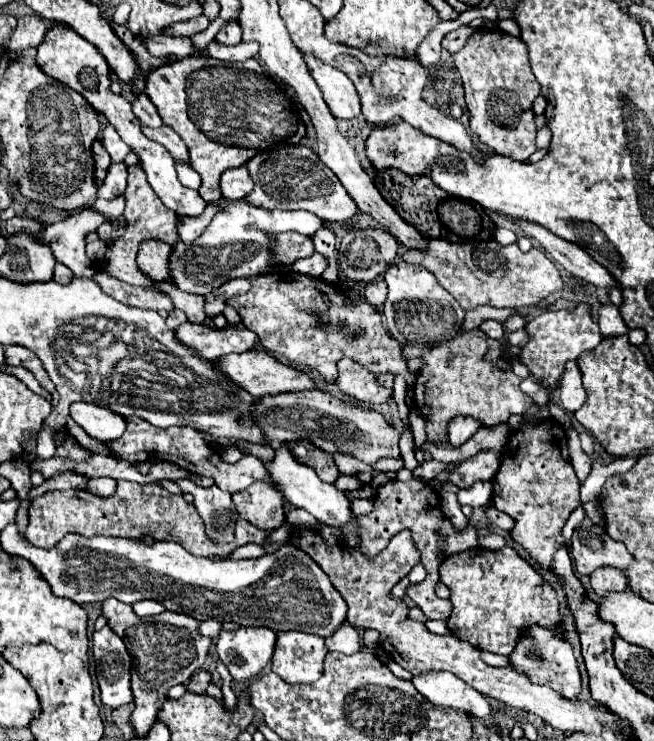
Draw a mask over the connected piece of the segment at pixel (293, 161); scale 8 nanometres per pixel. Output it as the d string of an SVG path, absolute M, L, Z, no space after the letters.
M281 144L277 148L271 148L267 152L255 154L245 166L255 182L255 188L249 196L243 200L265 208L265 210L307 210L319 216L323 222L345 222L355 212L357 206L337 180L337 176L315 160L313 150L297 148L291 144Z

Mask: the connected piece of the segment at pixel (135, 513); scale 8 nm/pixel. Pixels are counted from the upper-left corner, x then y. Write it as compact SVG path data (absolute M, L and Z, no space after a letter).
M119 480L117 492L109 498L99 498L87 490L65 490L65 492L47 492L41 498L31 500L29 504L29 528L25 538L37 548L53 548L65 534L79 532L83 536L125 536L141 538L151 536L153 540L171 540L181 544L187 552L195 556L225 556L241 544L247 542L265 542L269 532L263 532L251 526L247 520L237 518L235 522L235 542L233 544L215 544L205 536L205 526L195 506L185 502L183 496L175 496L155 484L137 484Z

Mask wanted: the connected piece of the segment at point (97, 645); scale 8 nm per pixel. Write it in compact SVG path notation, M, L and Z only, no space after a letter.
M107 626L93 632L93 656L97 664L97 680L101 702L121 708L133 700L131 696L131 656L123 640Z

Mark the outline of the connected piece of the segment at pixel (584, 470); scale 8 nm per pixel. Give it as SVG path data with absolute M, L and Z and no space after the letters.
M575 428L567 430L567 440L569 440L569 460L571 460L573 468L575 468L575 474L577 474L579 482L585 482L587 476L591 474L593 458L583 452L581 442L579 442L579 434L577 434Z

